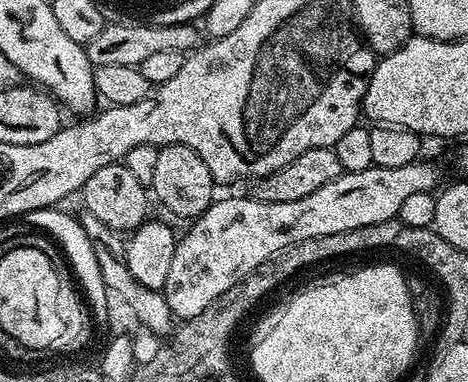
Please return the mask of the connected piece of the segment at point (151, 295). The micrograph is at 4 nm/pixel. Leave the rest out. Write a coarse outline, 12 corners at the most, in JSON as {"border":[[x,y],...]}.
{"border":[[85,208],[90,239],[107,290],[148,331],[169,337],[173,312],[161,291],[141,286],[126,266],[121,233]]}

